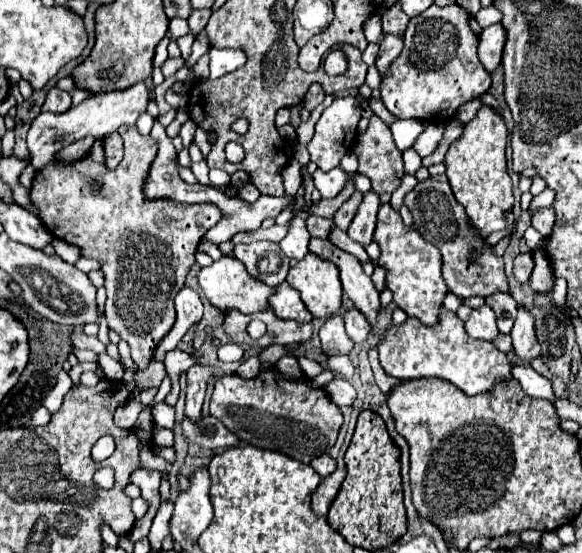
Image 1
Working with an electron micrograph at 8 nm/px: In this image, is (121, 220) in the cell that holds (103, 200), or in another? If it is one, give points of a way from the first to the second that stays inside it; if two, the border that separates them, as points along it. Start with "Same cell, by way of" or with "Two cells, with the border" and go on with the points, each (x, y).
Same cell, by way of (112, 219)

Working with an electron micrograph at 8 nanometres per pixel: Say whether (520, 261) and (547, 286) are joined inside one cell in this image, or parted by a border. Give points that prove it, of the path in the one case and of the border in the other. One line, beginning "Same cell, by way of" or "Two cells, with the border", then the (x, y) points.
Two cells, with the border (528, 283), (534, 268), (533, 257), (530, 252)

